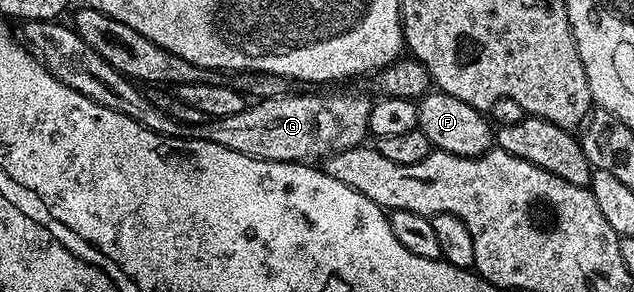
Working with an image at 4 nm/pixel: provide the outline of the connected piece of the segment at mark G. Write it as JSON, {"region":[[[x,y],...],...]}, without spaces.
{"region":[[[26,19],[22,26],[19,34],[30,53],[38,55],[48,71],[61,83],[165,138],[207,140],[268,162],[308,163],[320,161],[337,151],[362,145],[368,135],[372,101],[353,92],[291,92],[275,98],[260,99],[234,116],[204,119],[199,124],[179,122],[162,107],[160,109],[151,103],[136,83],[122,76],[117,69],[111,68],[70,25],[63,25],[63,22],[55,20],[39,22]]]}

